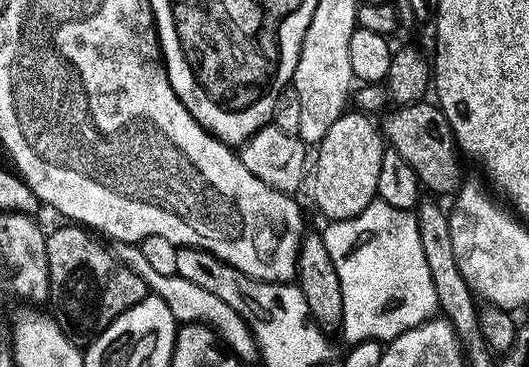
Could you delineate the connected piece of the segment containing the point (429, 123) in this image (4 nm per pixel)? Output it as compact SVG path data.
M422 100L413 102L409 106L397 106L393 108L393 111L391 110L392 109L384 115L384 117L386 116L385 126L383 122L383 137L388 149L399 152L399 154L407 160L407 164L411 164L411 168L415 168L415 176L428 193L430 190L433 194L456 195L457 191L460 190L463 185L463 177L461 178L463 155L461 151L457 149L457 141L451 132L451 124L447 120L447 116L442 112L440 106L434 104L432 101Z

